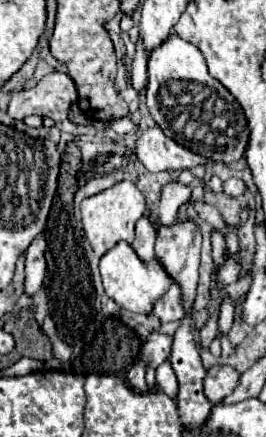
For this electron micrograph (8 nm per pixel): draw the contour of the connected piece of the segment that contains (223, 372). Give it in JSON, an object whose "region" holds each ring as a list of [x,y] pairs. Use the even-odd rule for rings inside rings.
{"region":[[[228,365],[210,367],[204,379],[204,395],[212,405],[218,405],[226,395],[234,391],[234,387],[238,385],[238,377],[240,375],[236,373],[234,367]]]}

